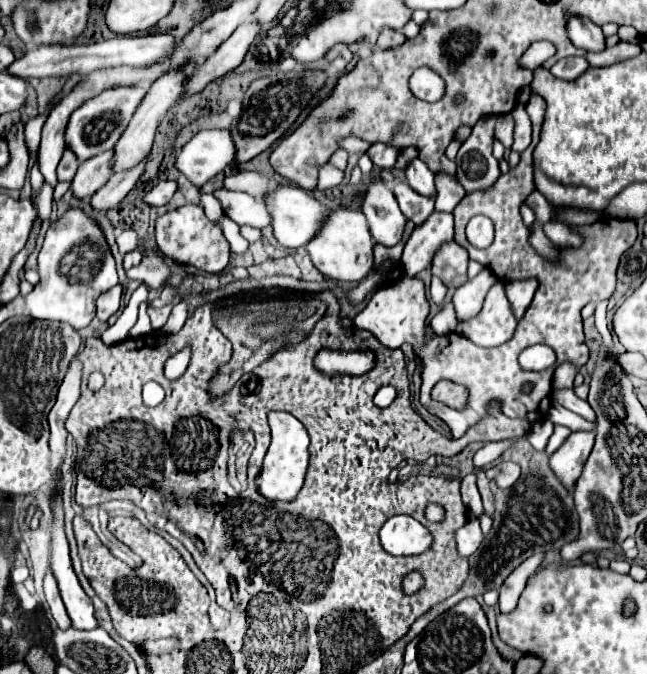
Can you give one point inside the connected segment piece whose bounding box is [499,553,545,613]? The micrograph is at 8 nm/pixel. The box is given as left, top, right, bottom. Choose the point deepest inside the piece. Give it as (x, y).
(514, 584)

